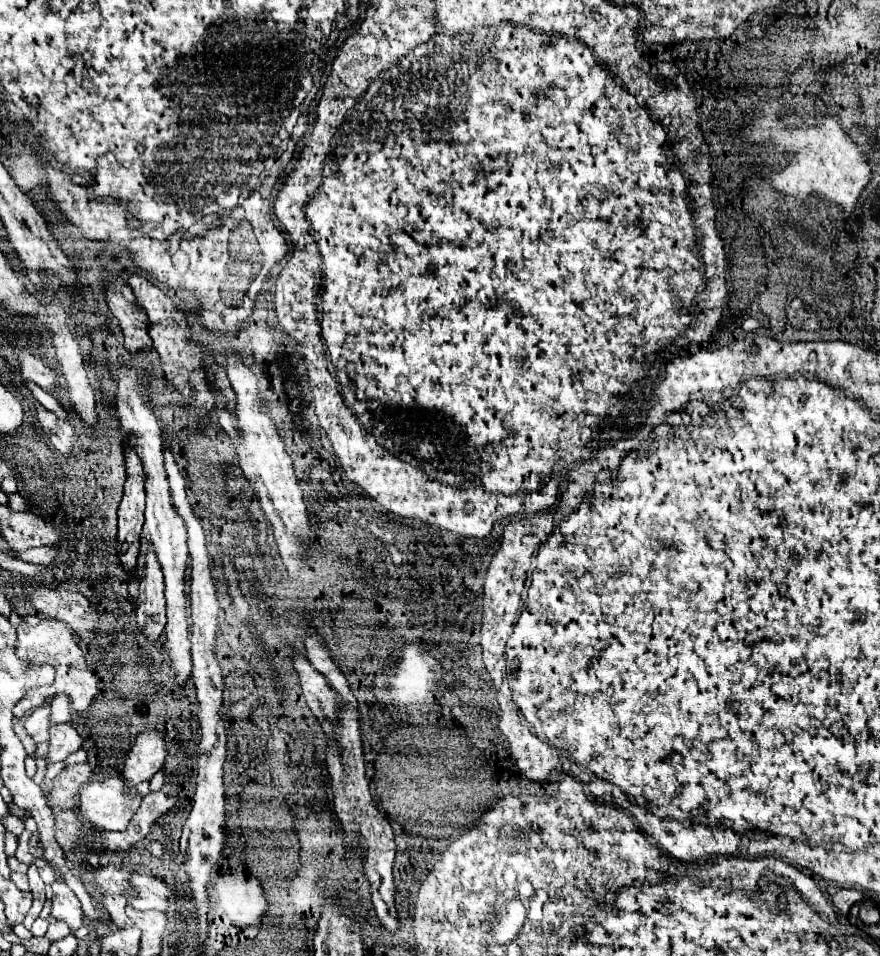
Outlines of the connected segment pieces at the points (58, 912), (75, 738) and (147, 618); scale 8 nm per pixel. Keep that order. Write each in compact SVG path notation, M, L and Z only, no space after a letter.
M63 880L53 882L53 900L51 900L51 916L63 920L71 930L77 930L83 926L83 910L81 902L77 900L75 892L63 884Z
M73 722L55 724L49 732L51 732L51 738L49 738L47 762L65 760L69 754L73 754L81 748L83 740L81 740L81 736L77 732L77 726Z
M149 542L145 554L145 574L139 580L139 620L137 626L145 636L157 638L165 630L165 580L161 576L161 566L157 564L157 554L153 542Z

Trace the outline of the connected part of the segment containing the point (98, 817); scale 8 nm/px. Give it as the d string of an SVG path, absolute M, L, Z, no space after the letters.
M121 776L89 782L81 788L79 796L79 812L95 828L113 832L125 832L143 800L135 788L125 792L125 780Z

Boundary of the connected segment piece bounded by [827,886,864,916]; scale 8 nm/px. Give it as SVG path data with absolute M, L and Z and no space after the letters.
M829 886L827 888L834 906L840 914L848 915L851 907L858 902L861 902L864 897L861 892L853 890L853 888L839 888L839 886Z

